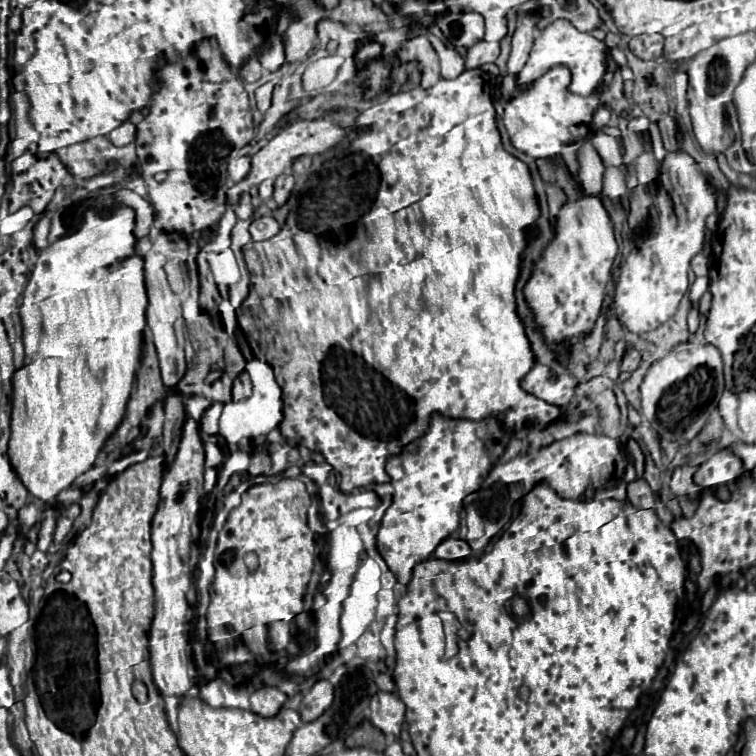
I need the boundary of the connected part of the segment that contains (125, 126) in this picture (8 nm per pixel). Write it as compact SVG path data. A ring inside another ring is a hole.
M130 121L122 123L120 127L116 127L116 129L108 135L108 139L110 139L116 147L124 147L124 145L132 143L134 137L136 137L136 127L134 127Z

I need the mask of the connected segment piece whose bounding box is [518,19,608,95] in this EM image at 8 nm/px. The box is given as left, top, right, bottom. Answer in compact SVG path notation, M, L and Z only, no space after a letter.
M558 19L536 33L530 57L518 75L518 87L530 85L556 65L566 65L572 71L572 93L592 95L602 85L602 79L606 75L606 63L606 45L602 41L594 39L590 33L580 33L578 29L574 29L574 25L570 25L570 21Z

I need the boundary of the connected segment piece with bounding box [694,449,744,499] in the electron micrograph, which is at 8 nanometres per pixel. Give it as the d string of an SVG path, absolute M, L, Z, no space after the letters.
M722 449L698 467L698 471L694 475L694 481L704 489L718 487L720 489L718 497L726 499L726 497L730 497L730 491L726 491L726 485L730 481L734 481L742 471L744 471L742 461L736 455Z

